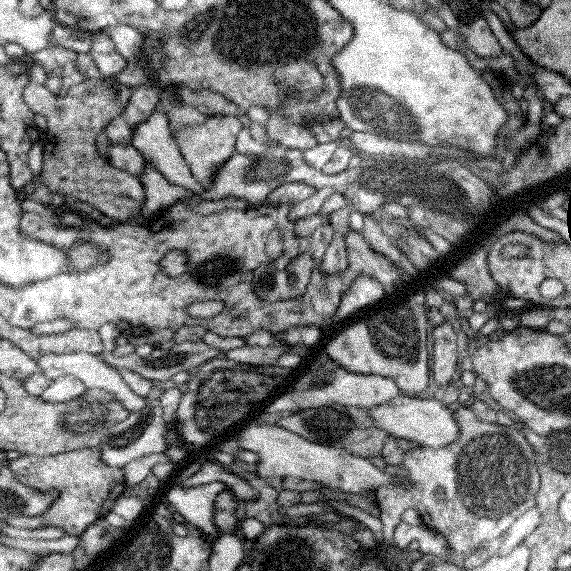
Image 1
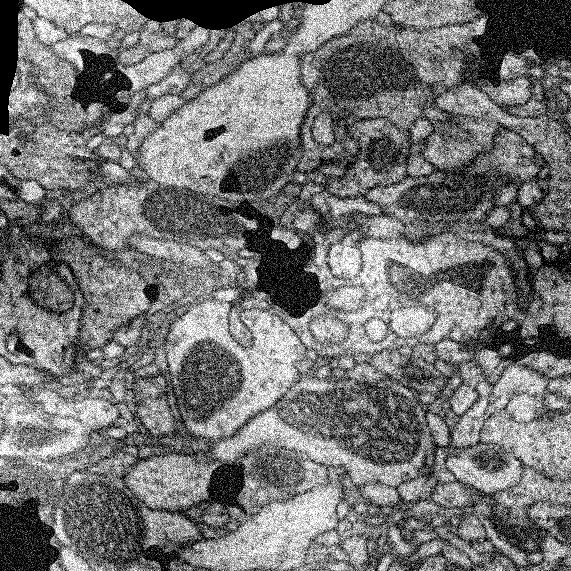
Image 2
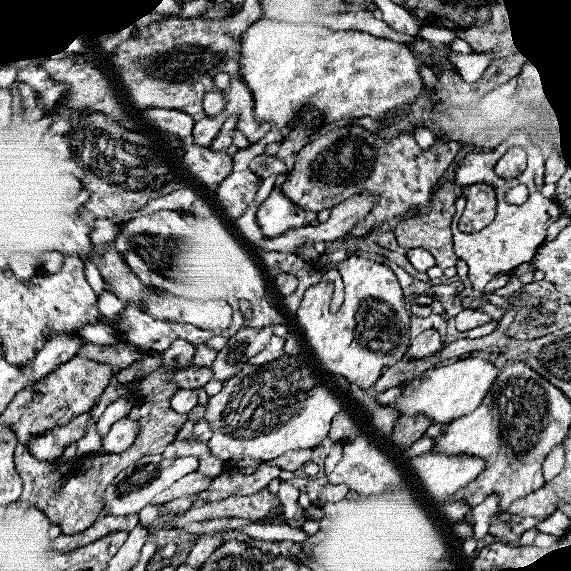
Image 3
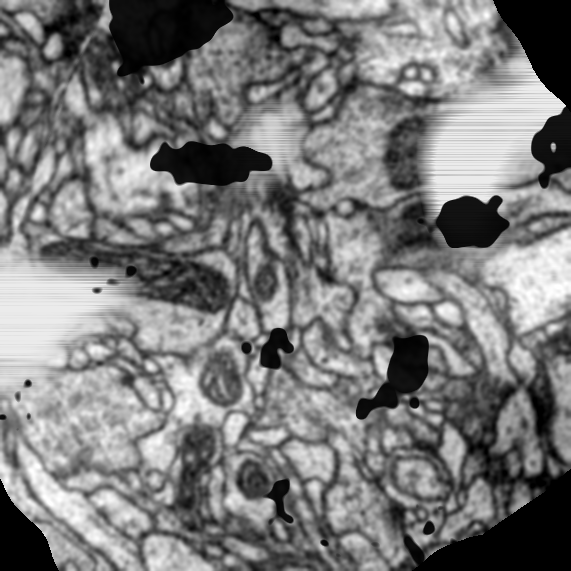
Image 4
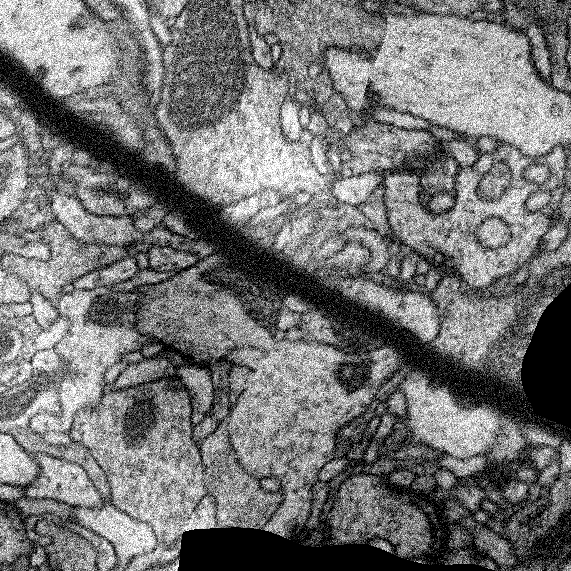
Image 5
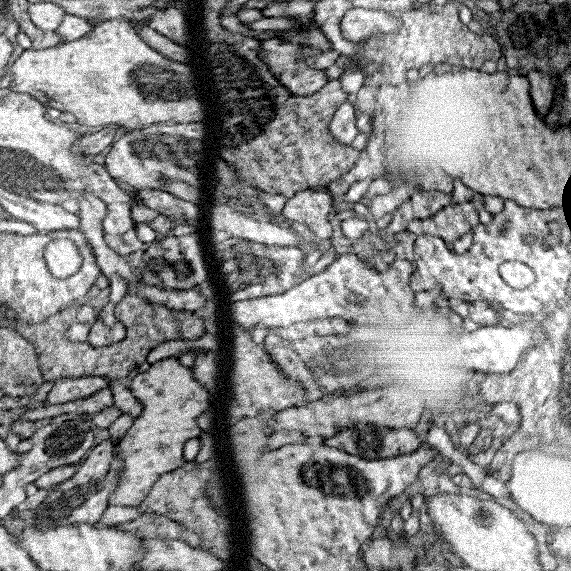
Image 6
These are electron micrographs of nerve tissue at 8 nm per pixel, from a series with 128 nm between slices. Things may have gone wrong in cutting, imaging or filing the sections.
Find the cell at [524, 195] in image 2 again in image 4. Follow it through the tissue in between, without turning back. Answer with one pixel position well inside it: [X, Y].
[405, 284]

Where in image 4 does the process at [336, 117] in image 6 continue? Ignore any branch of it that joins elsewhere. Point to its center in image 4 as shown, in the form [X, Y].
[321, 90]

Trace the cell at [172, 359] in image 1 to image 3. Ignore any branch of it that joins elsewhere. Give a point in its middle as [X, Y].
[247, 343]

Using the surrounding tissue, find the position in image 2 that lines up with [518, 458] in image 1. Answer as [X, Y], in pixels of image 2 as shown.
[74, 501]

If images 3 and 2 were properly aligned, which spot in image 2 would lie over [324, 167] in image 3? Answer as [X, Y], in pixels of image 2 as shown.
[203, 214]

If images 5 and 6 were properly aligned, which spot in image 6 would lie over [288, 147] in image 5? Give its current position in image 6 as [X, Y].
[339, 161]

